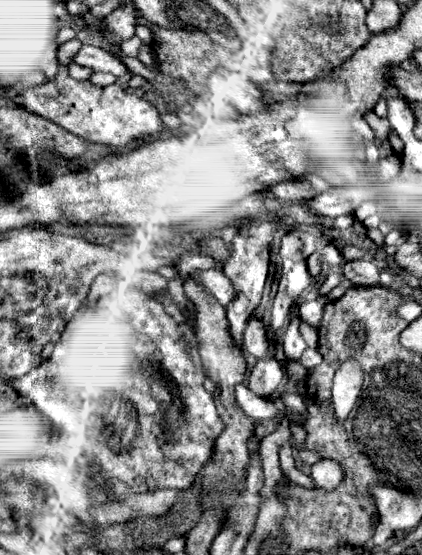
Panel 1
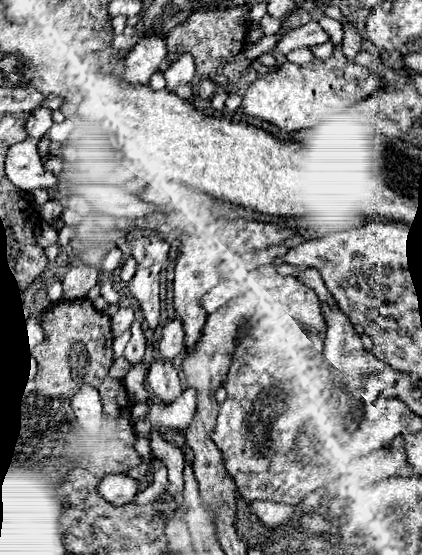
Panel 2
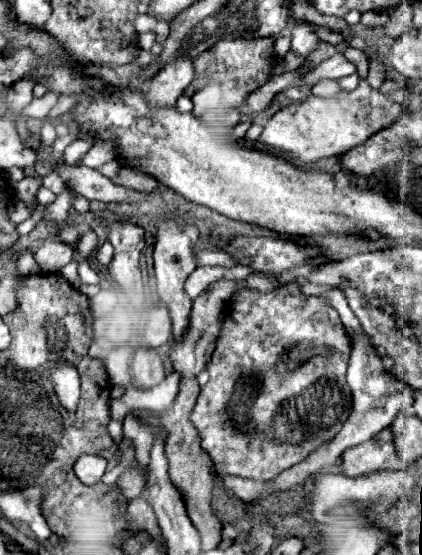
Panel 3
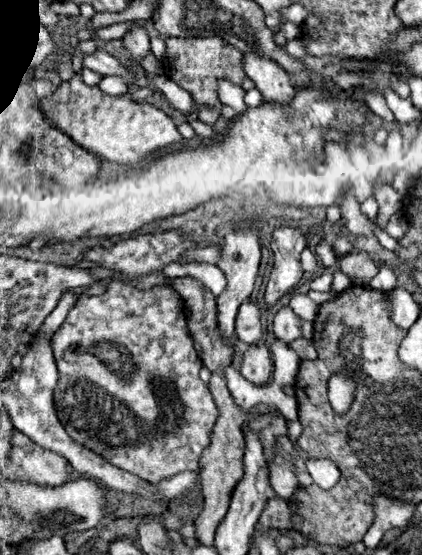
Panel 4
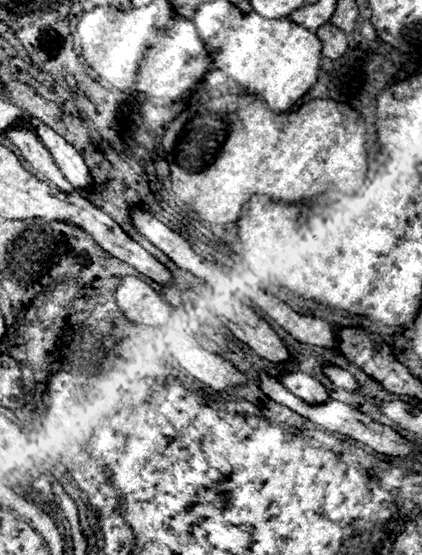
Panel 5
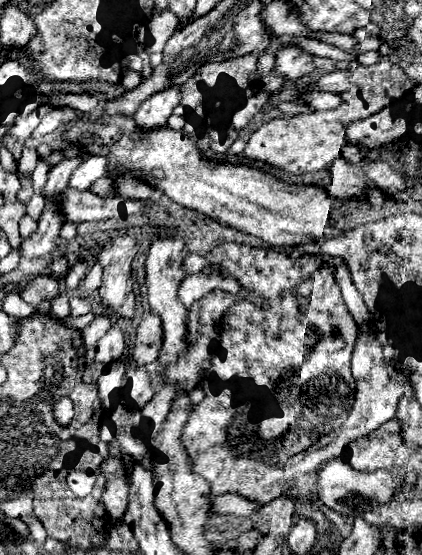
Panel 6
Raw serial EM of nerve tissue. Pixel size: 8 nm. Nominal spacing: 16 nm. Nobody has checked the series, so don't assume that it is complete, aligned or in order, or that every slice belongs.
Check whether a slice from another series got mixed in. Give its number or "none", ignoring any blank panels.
5

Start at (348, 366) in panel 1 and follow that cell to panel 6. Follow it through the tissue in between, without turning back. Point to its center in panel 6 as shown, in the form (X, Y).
(63, 407)

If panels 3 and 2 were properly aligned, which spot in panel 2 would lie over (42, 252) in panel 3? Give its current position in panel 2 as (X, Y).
(69, 278)

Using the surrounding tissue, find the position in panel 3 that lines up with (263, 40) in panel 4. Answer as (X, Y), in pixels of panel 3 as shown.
(171, 50)

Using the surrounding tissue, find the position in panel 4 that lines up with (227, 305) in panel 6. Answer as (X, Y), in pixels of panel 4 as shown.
(179, 290)

